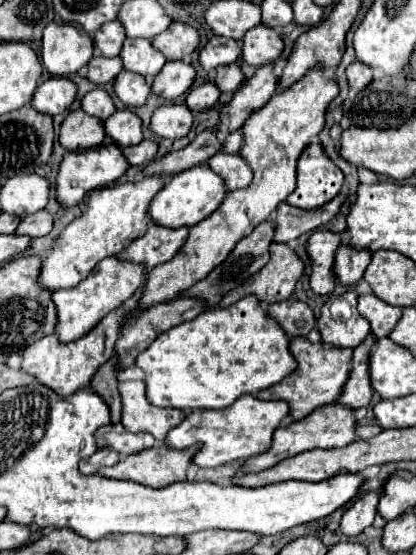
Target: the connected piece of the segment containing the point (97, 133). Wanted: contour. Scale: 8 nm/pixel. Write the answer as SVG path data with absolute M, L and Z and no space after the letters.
M81 109L71 111L59 127L59 143L67 151L91 149L97 147L103 139L105 139L103 123L99 119L93 119Z

